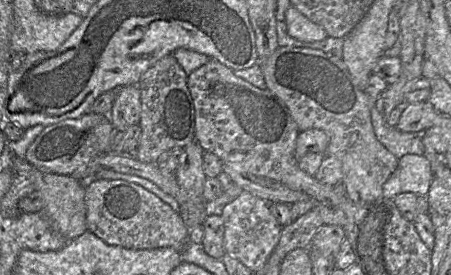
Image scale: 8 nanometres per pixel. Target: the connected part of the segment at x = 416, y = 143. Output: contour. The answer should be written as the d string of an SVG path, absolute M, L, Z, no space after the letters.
M373 107L371 121L376 138L397 159L406 154L426 154L420 134L402 132L396 127L389 126L387 120Z

